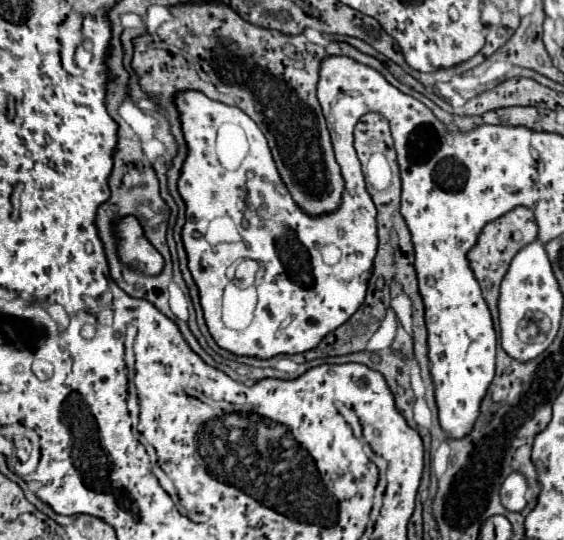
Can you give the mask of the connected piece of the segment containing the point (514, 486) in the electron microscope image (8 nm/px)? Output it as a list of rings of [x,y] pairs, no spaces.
[[[510,473],[506,477],[506,481],[502,483],[502,489],[500,489],[502,505],[508,507],[510,511],[522,511],[526,507],[526,499],[524,499],[526,489],[528,489],[528,485],[526,485],[524,475]]]

